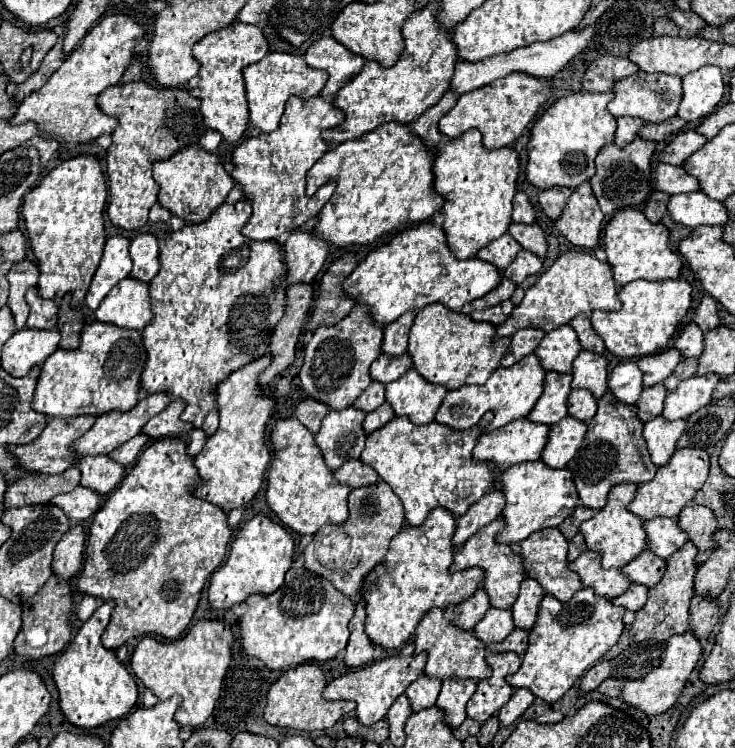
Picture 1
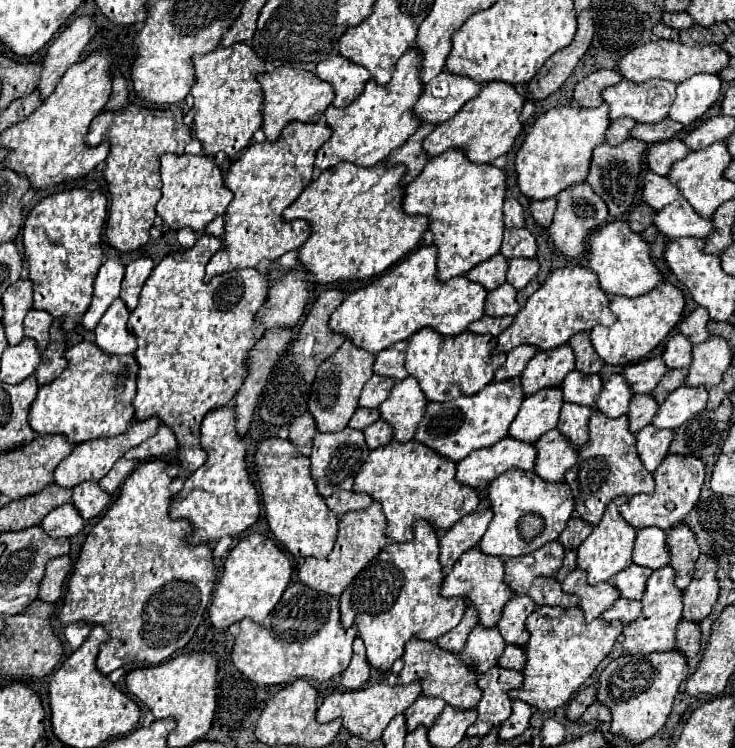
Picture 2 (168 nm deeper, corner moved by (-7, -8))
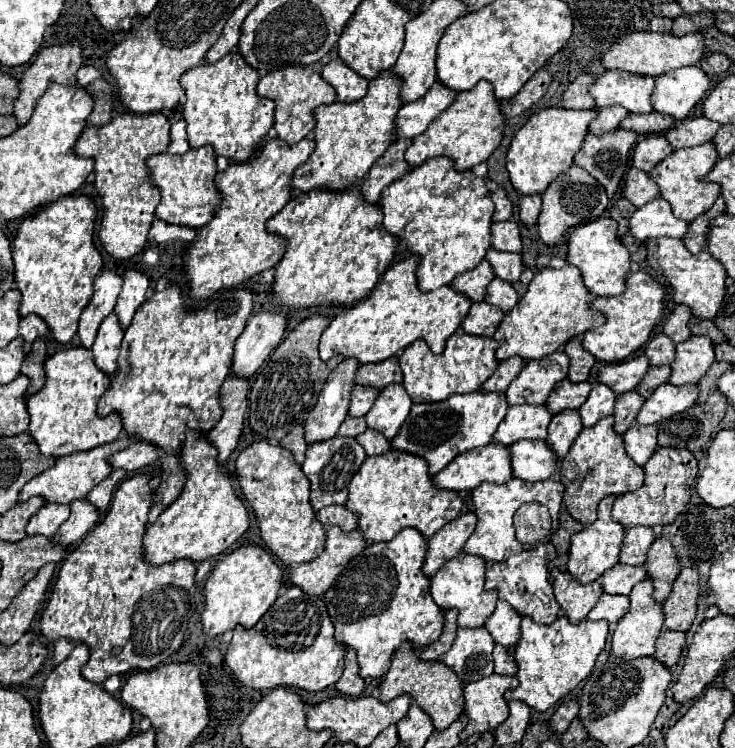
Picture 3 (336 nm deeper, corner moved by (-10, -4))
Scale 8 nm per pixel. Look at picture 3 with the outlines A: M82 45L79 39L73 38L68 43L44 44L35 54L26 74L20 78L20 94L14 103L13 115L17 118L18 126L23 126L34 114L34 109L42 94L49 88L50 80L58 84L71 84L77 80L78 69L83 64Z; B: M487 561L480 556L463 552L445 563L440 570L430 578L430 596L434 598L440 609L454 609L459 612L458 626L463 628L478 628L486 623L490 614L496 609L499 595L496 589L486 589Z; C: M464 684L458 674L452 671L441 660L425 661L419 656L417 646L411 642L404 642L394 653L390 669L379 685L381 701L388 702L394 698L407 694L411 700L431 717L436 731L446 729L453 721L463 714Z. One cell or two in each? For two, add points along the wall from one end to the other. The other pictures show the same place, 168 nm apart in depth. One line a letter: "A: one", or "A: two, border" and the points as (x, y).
A: one
B: one
C: one

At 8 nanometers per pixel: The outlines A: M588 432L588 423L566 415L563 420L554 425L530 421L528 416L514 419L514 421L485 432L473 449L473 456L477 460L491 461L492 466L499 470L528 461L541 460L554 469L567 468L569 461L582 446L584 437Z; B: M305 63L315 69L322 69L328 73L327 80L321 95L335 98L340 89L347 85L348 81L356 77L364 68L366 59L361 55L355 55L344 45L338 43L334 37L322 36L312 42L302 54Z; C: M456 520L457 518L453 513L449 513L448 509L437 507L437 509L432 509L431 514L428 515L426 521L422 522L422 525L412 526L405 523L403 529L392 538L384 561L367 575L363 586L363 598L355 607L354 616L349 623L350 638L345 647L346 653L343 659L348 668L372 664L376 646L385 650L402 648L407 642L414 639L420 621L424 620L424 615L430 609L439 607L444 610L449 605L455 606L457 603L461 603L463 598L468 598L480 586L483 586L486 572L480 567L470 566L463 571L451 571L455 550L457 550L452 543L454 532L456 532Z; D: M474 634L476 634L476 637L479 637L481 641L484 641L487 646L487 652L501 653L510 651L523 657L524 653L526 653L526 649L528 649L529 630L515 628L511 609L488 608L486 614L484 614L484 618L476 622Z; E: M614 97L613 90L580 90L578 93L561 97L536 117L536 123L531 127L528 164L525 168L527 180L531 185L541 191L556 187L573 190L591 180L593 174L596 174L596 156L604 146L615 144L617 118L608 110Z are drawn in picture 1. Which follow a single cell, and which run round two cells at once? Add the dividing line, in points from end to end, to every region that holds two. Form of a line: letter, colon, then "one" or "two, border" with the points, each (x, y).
A: two, border (551, 426), (547, 442), (541, 452), (541, 459)
B: one
C: two, border (364, 598), (366, 613), (364, 630), (376, 645)
D: two, border (514, 627), (502, 640), (490, 642), (487, 646)
E: one

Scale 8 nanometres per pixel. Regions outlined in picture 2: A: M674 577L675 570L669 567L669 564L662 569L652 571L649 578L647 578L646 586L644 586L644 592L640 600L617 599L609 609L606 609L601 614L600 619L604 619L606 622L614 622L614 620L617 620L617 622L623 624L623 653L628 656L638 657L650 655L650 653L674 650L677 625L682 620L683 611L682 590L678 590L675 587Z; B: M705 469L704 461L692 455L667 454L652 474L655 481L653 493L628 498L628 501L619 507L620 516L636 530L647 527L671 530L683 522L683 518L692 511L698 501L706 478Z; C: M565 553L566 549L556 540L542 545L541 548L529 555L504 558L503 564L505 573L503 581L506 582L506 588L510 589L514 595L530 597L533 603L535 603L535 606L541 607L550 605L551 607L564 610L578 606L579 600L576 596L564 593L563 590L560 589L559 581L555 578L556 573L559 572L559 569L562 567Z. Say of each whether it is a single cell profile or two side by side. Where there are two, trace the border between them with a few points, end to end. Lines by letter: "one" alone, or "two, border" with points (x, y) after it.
A: two, border (640, 600), (641, 611), (624, 626)
B: one
C: one

